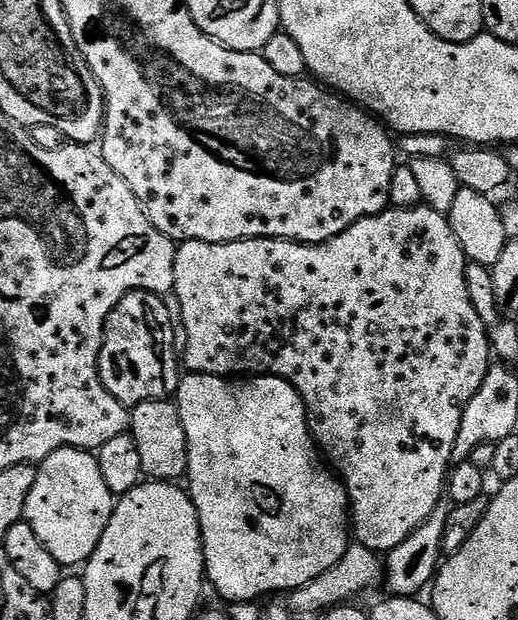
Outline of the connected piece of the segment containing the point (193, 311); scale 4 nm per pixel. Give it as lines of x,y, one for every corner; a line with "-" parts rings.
425,204
413,206
411,210
387,208
381,214
371,218
360,219
359,222
352,224
347,230
336,235
335,238
330,238
326,242
317,244
284,242
281,238
244,238
241,242
184,242
174,251
173,291
180,300
182,323
186,329
185,369
195,374
221,374
223,376
270,375
292,384
292,388
296,388
296,392
302,398
302,403
306,406
306,419
310,425
310,435
313,436
319,451
328,459
329,465
333,467
338,477
341,478
342,485
346,488
346,494
350,497
353,537
356,539
357,545
375,552
389,552
395,550
400,544
404,544
404,540
408,540
408,536
412,532
416,532
416,528
420,528
420,524
427,522
434,509
443,501
444,487
454,457
456,436
460,432
460,420
464,420
464,408
468,408
468,400
472,400
472,396
476,396
476,392
480,392
480,388
484,384
484,376
490,371
492,365
492,359
490,359
492,347
489,333
486,325
480,320
476,308
472,308
472,300
468,296
468,284
466,283
467,261
466,253
460,248
460,240
456,240
456,232
452,232
449,217
436,212
431,206

